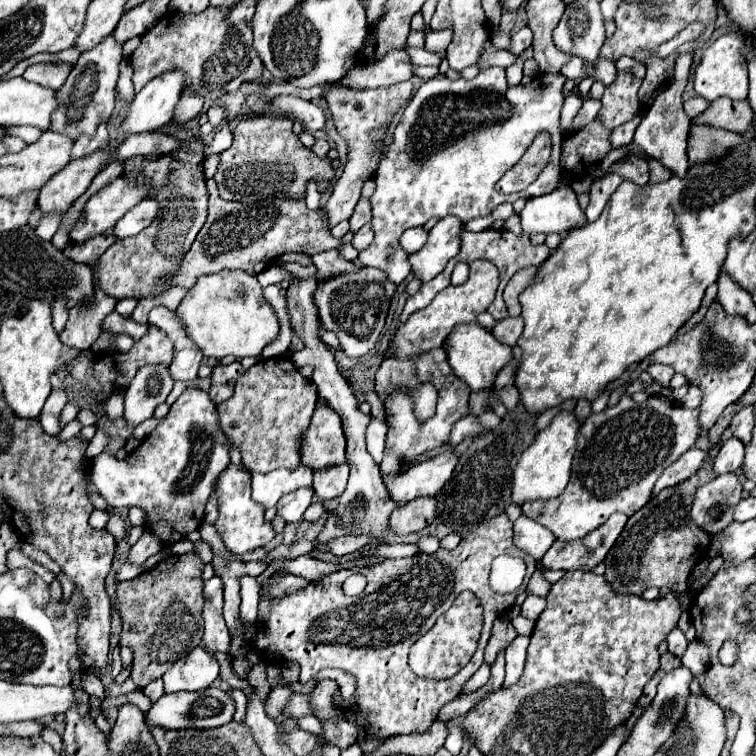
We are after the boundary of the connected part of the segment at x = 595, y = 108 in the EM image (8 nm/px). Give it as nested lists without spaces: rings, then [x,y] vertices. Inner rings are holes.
[[[585,100],[583,102],[583,106],[581,106],[581,110],[579,110],[579,114],[575,116],[575,120],[573,120],[573,124],[571,124],[571,128],[567,128],[567,130],[563,130],[563,136],[567,136],[567,134],[573,134],[573,132],[577,132],[579,128],[585,128],[589,122],[593,122],[595,120],[595,116],[599,114],[599,108],[601,108],[601,102],[599,100]]]

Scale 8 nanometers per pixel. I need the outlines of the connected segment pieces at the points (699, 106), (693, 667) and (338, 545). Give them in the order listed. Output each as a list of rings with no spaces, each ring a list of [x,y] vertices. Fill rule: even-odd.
[[[693,96],[693,98],[685,100],[685,114],[687,114],[689,118],[695,118],[695,116],[701,114],[707,106],[709,106],[709,102],[705,102],[701,96]]]
[[[701,640],[689,642],[687,652],[683,654],[681,662],[683,662],[683,666],[689,666],[689,670],[691,670],[693,676],[705,674],[707,666],[709,666],[709,646],[703,644]]]
[[[365,535],[361,536],[344,536],[332,539],[327,543],[330,553],[334,556],[341,557],[346,554],[360,550],[369,542],[369,538]]]

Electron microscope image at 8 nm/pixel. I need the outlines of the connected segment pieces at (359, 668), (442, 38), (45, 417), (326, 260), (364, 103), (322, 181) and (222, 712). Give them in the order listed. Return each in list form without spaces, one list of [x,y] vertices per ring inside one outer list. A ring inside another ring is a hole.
[[[501,514],[481,522],[453,550],[439,548],[433,554],[383,560],[379,566],[363,568],[361,574],[367,578],[367,588],[361,596],[349,598],[343,594],[343,582],[351,574],[359,572],[359,568],[351,568],[337,570],[317,582],[311,582],[305,590],[293,596],[285,596],[281,600],[275,598],[271,604],[271,616],[263,626],[259,626],[253,644],[261,648],[265,658],[297,660],[301,666],[299,682],[303,686],[317,682],[317,674],[323,668],[341,668],[347,674],[353,674],[357,682],[353,704],[377,738],[385,740],[395,734],[421,734],[427,732],[437,720],[439,708],[455,700],[461,686],[479,670],[493,620],[513,606],[517,594],[525,592],[527,580],[531,578],[535,566],[537,562],[529,554],[515,550],[513,524],[505,514]],[[501,554],[519,556],[527,564],[523,584],[511,594],[497,594],[489,586],[491,562]],[[463,590],[471,590],[483,606],[479,646],[471,662],[453,678],[419,678],[407,666],[409,646],[435,624],[437,616],[441,616],[441,612],[445,612],[453,604],[453,598]]]
[[[445,30],[445,32],[429,32],[425,36],[425,50],[427,52],[433,52],[433,54],[439,54],[441,58],[445,56],[445,50],[449,46],[449,40],[451,40],[451,32]]]
[[[53,390],[49,400],[45,402],[43,406],[43,412],[39,416],[41,424],[43,424],[43,430],[51,436],[57,436],[61,430],[63,430],[63,424],[61,424],[61,410],[63,406],[67,404],[67,392],[65,390]]]
[[[329,250],[329,252],[319,252],[313,256],[313,264],[317,266],[317,280],[325,280],[325,276],[333,276],[337,272],[353,272],[357,270],[357,266],[345,258],[341,258],[341,254],[337,250]]]
[[[401,82],[401,84],[389,86],[389,88],[373,88],[373,90],[351,90],[351,88],[341,88],[339,84],[335,84],[327,92],[325,100],[335,118],[335,126],[349,144],[349,160],[345,164],[345,170],[343,170],[341,178],[335,182],[331,198],[329,198],[327,206],[323,208],[325,224],[329,228],[339,224],[341,220],[349,220],[349,216],[353,214],[353,208],[361,196],[363,182],[369,180],[373,176],[373,172],[377,170],[379,150],[385,140],[387,124],[391,122],[391,116],[409,100],[411,92],[413,92],[411,82]]]
[[[255,116],[249,120],[239,122],[235,128],[235,138],[229,150],[221,152],[219,166],[215,172],[215,182],[219,188],[219,194],[223,200],[243,200],[253,202],[257,198],[277,194],[287,198],[301,198],[305,194],[305,184],[309,180],[317,180],[319,190],[325,190],[329,186],[329,180],[335,176],[335,170],[331,168],[329,158],[317,158],[313,150],[307,150],[301,140],[291,132],[291,120],[279,118],[279,116]]]
[[[205,688],[197,692],[173,692],[163,694],[157,702],[153,702],[151,710],[145,712],[147,728],[163,728],[163,730],[183,730],[183,728],[217,728],[219,724],[231,722],[235,706],[227,692],[219,688]]]

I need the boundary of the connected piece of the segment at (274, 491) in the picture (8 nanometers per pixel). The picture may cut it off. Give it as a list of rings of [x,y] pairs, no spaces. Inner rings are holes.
[[[305,466],[297,470],[273,470],[269,474],[251,474],[251,498],[265,508],[273,508],[281,496],[297,488],[311,488],[313,472]]]

